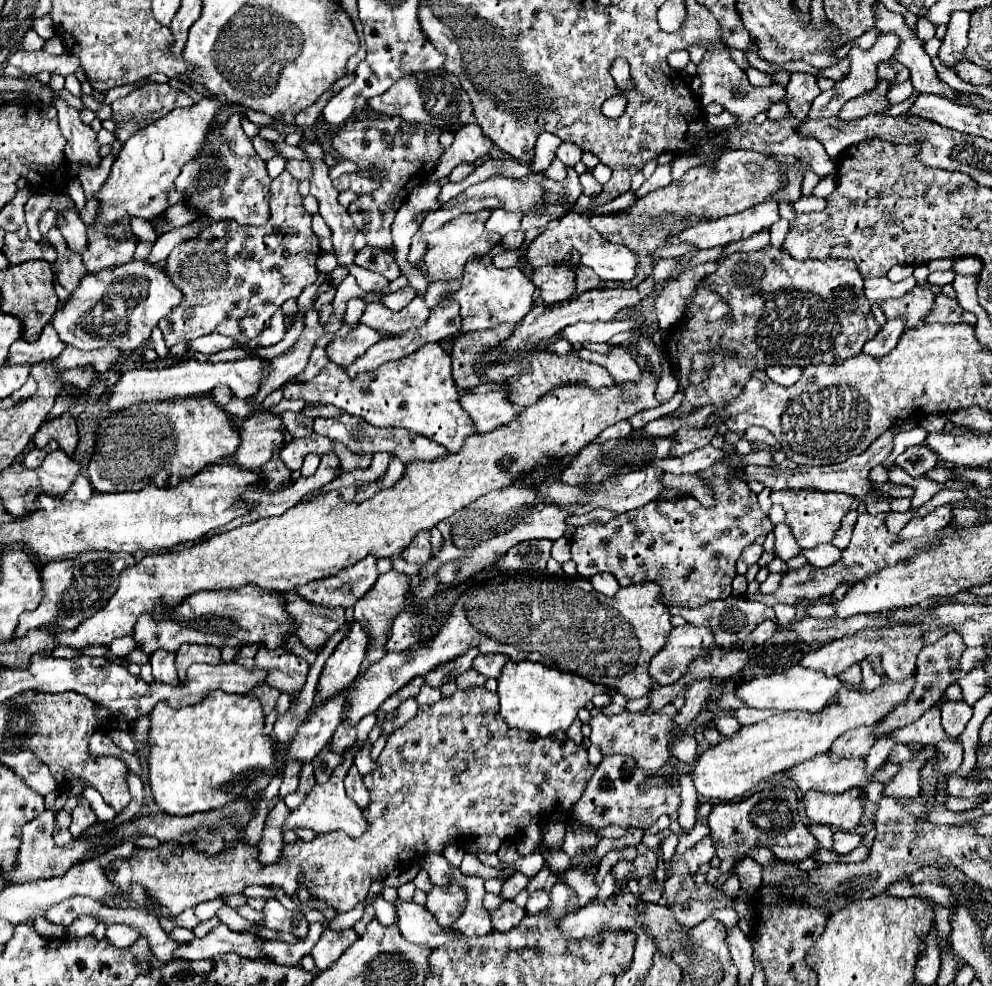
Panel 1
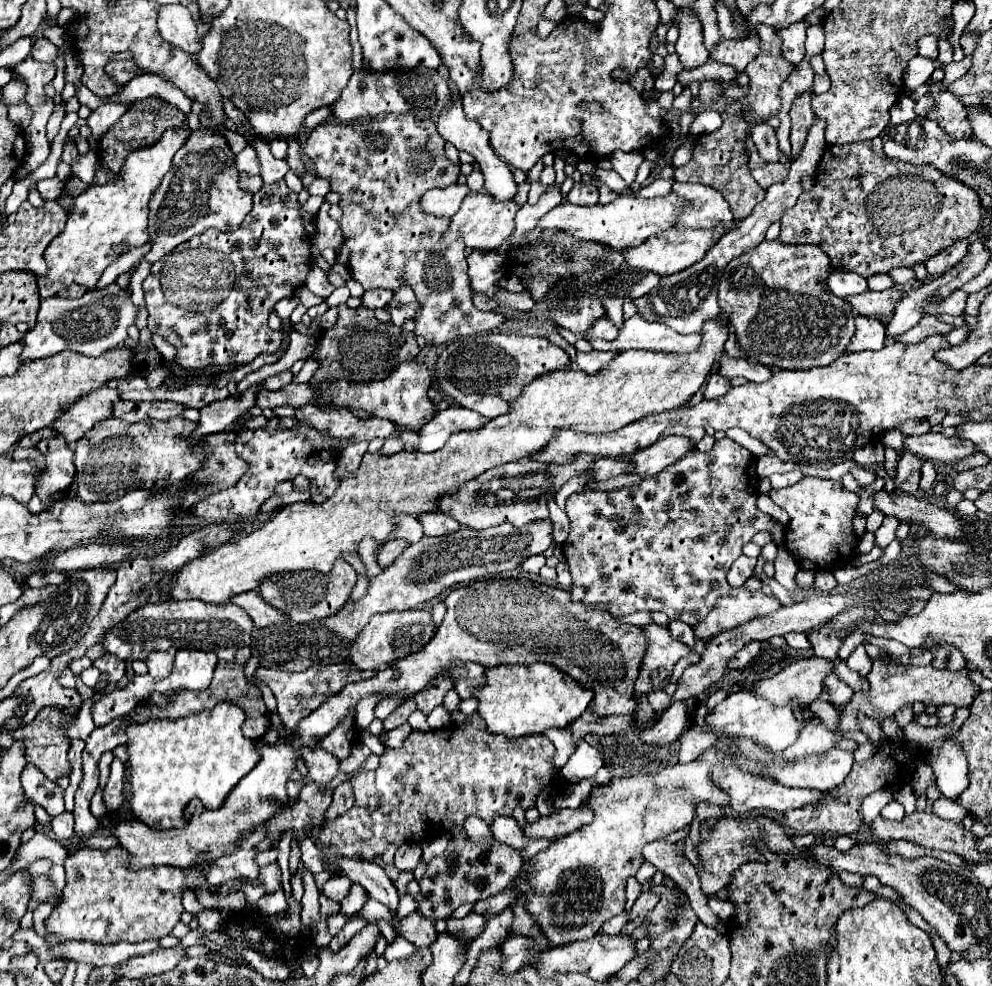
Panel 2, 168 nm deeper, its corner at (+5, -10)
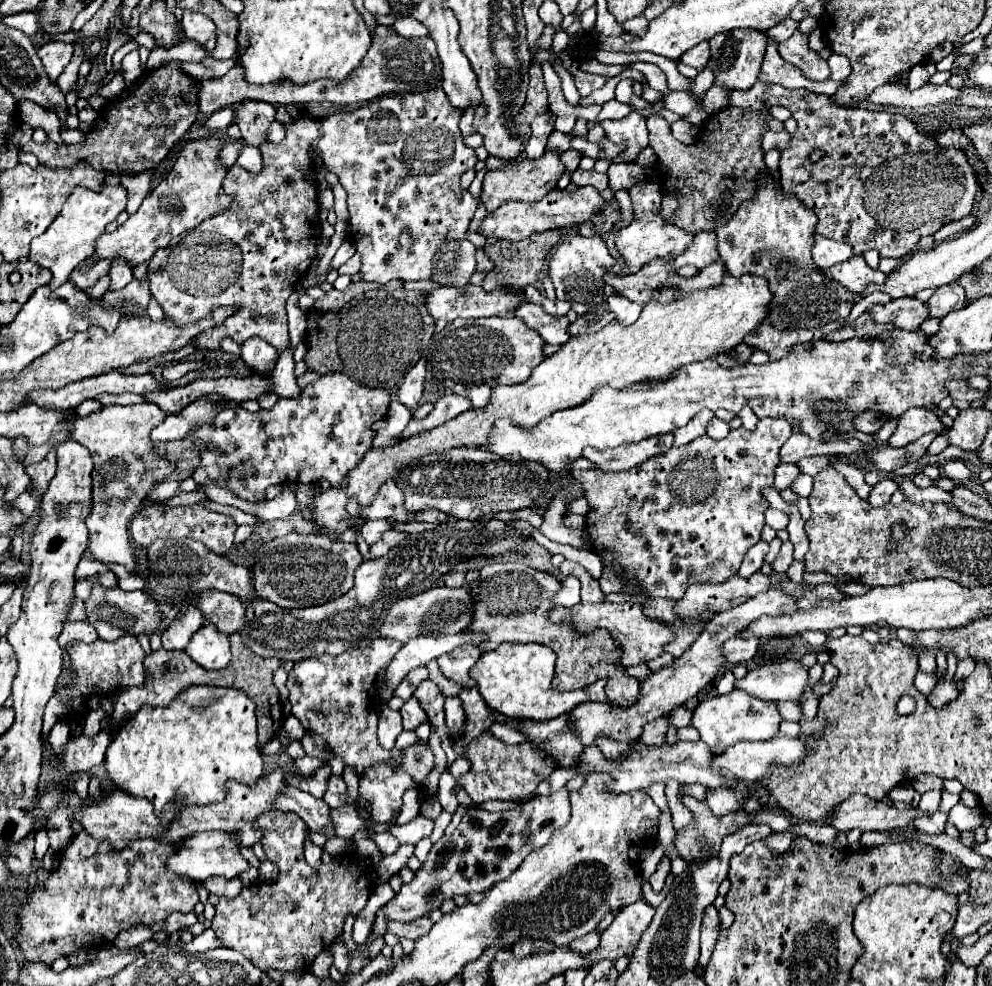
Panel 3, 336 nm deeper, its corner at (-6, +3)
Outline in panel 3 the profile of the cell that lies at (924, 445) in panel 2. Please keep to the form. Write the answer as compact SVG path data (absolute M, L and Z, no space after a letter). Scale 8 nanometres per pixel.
M910 408L908 412L904 412L900 416L898 426L886 444L892 448L902 448L928 432L944 434L946 428L940 424L940 420L934 412L928 412L926 408Z

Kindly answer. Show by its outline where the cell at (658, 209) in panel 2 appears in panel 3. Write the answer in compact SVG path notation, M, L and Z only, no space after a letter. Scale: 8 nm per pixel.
M582 186L572 192L552 190L550 194L546 194L546 198L538 202L504 202L500 210L494 210L492 214L484 216L478 232L486 238L492 236L492 238L504 238L504 240L516 242L552 228L570 228L570 226L576 226L576 222L588 222L590 216L596 212L596 208L602 206L604 202L606 200L592 186Z

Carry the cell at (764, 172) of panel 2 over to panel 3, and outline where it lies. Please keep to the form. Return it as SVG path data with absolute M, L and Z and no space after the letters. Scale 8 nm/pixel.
M768 130L768 132L764 134L764 138L762 138L762 150L768 152L768 150L774 148L774 146L778 146L780 150L784 150L784 148L788 146L788 138L790 138L790 134L788 134L786 130L780 130L780 132Z

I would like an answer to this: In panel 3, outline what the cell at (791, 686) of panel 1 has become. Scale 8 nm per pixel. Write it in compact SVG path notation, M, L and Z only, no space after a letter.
M732 690L722 696L708 698L698 704L694 710L690 726L694 726L700 734L700 740L708 744L712 754L722 754L726 748L734 746L740 740L770 740L778 734L778 724L782 716L776 710L776 704L752 698L744 694L744 690Z

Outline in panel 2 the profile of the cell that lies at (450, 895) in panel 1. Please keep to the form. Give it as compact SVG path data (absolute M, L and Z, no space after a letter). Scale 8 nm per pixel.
M419 911L411 913L401 923L401 937L415 943L417 947L429 947L437 939L437 929L433 919L425 919Z

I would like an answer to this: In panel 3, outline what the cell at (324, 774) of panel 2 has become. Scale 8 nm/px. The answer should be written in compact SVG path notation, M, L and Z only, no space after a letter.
M324 764L312 776L292 776L292 772L286 772L286 782L288 782L288 786L296 786L296 788L312 794L314 798L322 798L326 792L328 776L330 776L330 766Z

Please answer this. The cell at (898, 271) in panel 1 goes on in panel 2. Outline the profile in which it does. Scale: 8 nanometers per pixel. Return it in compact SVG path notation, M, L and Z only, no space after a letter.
M887 273L885 275L873 275L867 279L867 283L869 283L869 289L873 289L873 291L885 291L889 287L895 287L895 281Z

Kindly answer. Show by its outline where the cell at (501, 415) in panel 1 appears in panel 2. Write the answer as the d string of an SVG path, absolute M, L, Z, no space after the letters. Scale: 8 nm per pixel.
M451 405L445 411L439 411L435 415L433 421L429 421L419 437L419 451L423 453L431 453L437 451L441 445L447 443L449 435L457 433L457 431L477 431L487 423L487 419L483 415L477 415L477 411L469 411L461 405Z

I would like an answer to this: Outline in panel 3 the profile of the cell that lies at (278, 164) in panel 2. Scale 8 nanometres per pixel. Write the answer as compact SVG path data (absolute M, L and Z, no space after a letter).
M244 100L234 110L234 120L238 118L236 122L246 144L258 146L266 142L266 130L274 122L274 114L276 114L276 108L260 100Z

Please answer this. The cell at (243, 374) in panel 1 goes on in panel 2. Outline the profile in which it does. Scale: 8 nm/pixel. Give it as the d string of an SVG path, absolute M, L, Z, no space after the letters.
M101 387L81 397L75 405L71 405L53 427L61 433L69 445L75 445L95 423L113 417L113 405L119 401L119 389Z

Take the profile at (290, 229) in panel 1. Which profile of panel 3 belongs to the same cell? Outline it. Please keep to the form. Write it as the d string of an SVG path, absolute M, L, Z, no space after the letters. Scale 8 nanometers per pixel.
M302 114L302 118L286 124L286 138L282 142L258 146L262 152L260 174L252 176L252 172L238 164L228 168L220 194L228 194L232 198L232 206L200 224L200 230L216 230L216 234L224 234L224 238L232 238L232 242L240 246L244 270L240 270L240 282L232 282L224 294L216 294L216 298L196 298L196 294L176 290L176 286L172 286L172 278L168 278L168 250L158 250L152 256L148 264L150 290L160 302L164 314L178 326L206 318L212 312L212 306L240 306L240 312L232 314L222 326L198 334L194 338L196 348L218 350L226 336L238 344L252 336L260 336L278 352L288 348L286 300L308 272L316 256L316 240L320 236L318 184L314 180L316 166L310 158L310 146L318 136L318 120Z

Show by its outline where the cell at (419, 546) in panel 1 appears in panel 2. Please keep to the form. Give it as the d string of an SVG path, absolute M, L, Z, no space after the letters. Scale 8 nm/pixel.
M391 539L391 541L387 541L377 551L377 563L381 567L389 567L389 563L393 563L393 559L397 559L397 555L401 555L401 551L405 551L405 547L409 547L409 543L405 543L403 539Z

